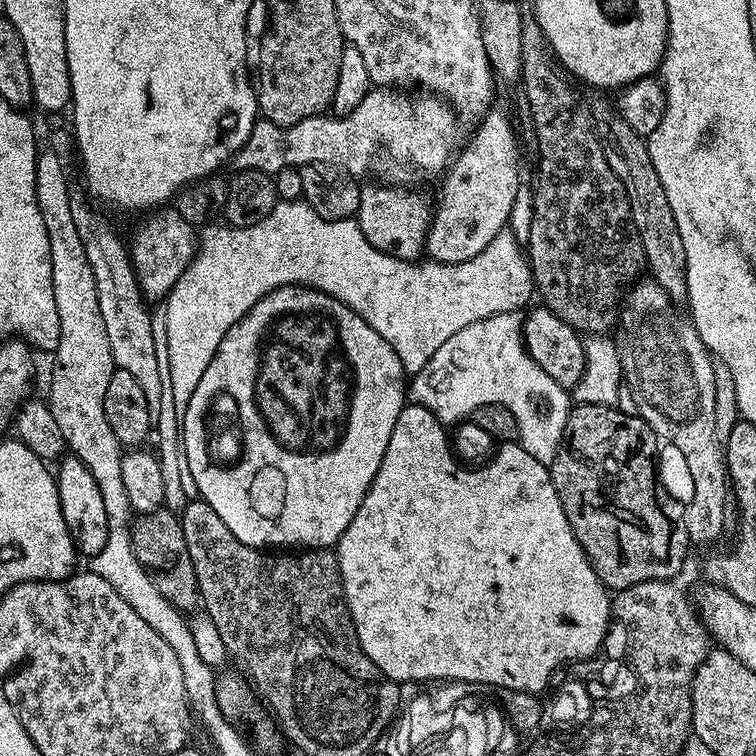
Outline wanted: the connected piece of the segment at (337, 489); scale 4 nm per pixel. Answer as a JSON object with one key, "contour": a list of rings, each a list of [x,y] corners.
{"contour":[[[301,284],[282,286],[263,296],[243,318],[230,326],[230,330],[226,330],[226,338],[222,338],[218,354],[214,354],[210,366],[206,366],[194,395],[190,397],[190,406],[186,406],[182,413],[183,463],[187,475],[192,475],[200,491],[197,492],[199,499],[205,500],[214,514],[230,526],[230,534],[234,534],[238,542],[246,542],[246,546],[261,550],[331,549],[339,544],[342,534],[346,534],[346,526],[354,522],[354,514],[358,514],[358,506],[362,506],[362,498],[366,498],[374,482],[374,474],[378,474],[378,466],[382,466],[382,454],[386,454],[386,446],[390,446],[394,422],[398,422],[398,414],[405,403],[404,367],[402,362],[398,362],[398,354],[386,346],[386,338],[382,338],[378,330],[354,314],[350,306],[317,288],[304,288]]]}

